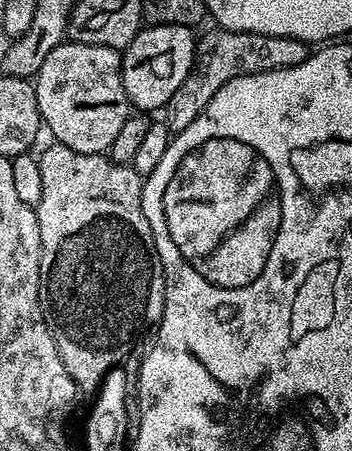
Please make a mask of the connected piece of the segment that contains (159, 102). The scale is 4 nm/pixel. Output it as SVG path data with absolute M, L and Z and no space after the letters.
M157 23L141 29L134 37L134 41L130 41L130 45L123 48L120 61L122 85L126 89L129 104L144 113L159 112L163 109L170 101L170 97L174 97L174 89L178 89L178 85L182 85L182 81L186 81L186 77L192 71L196 61L197 42L197 36L194 34L193 28L190 27Z

